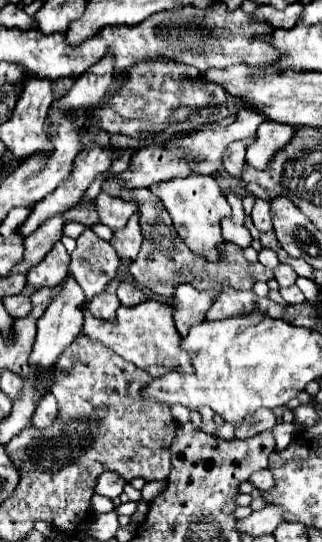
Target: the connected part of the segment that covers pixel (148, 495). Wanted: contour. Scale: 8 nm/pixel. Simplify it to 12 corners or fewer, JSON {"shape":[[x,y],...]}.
{"shape":[[166,480],[148,482],[142,488],[142,498],[152,502],[166,490]]}

